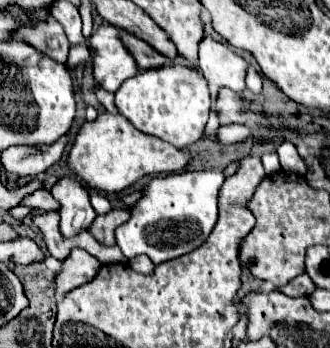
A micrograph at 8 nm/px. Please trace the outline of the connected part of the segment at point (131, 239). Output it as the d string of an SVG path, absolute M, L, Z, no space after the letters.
M184 171L152 177L140 189L142 197L130 207L130 219L116 229L116 245L126 259L144 253L154 265L194 251L206 241L216 225L216 197L222 183L222 171Z

